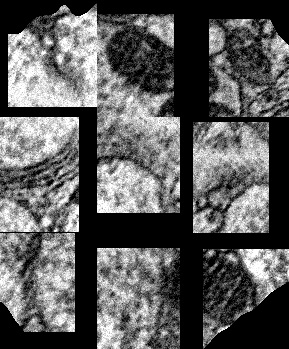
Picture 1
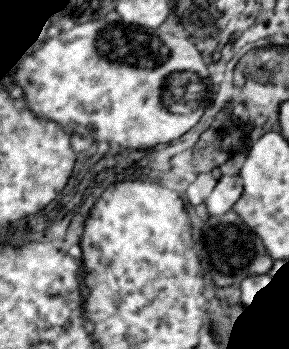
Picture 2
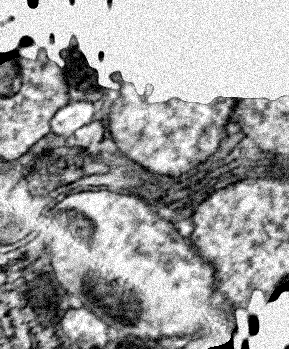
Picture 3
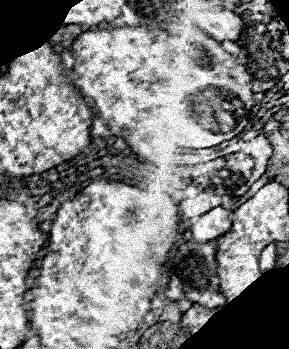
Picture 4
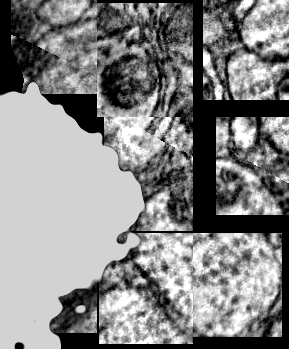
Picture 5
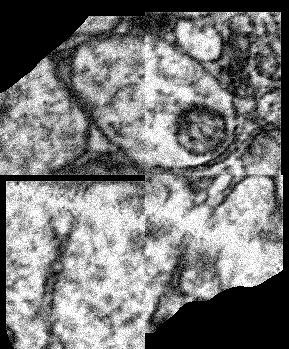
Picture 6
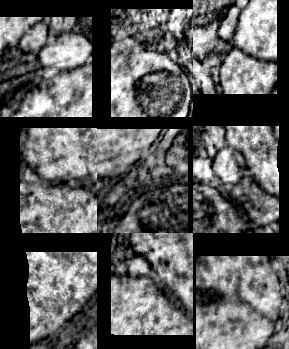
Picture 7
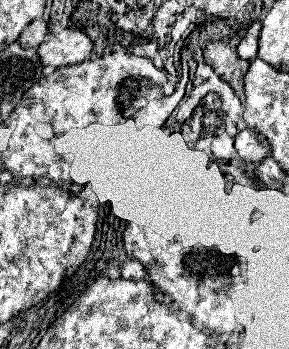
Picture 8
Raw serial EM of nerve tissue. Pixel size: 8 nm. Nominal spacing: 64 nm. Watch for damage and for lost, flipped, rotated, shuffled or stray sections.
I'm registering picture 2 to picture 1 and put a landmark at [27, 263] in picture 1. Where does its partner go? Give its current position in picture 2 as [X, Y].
[81, 310]

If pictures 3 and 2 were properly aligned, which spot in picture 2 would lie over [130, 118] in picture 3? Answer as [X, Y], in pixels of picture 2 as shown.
[173, 220]

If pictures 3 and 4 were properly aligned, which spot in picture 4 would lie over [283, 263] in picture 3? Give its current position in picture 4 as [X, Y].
[0, 88]

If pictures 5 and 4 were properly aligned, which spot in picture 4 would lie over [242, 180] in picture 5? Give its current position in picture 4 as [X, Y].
[164, 227]

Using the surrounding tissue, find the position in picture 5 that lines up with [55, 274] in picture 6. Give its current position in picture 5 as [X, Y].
[173, 312]

